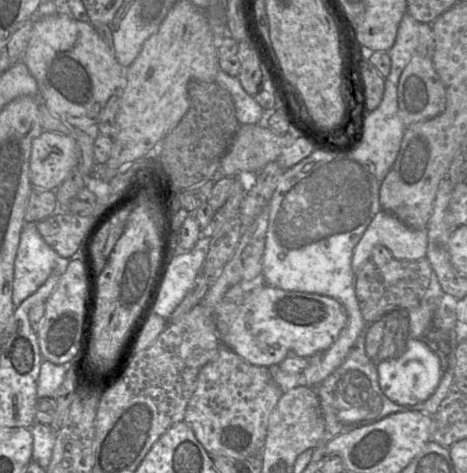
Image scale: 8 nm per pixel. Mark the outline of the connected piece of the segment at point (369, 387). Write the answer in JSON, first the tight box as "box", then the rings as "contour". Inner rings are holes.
{"box":[314,356,403,428],"contour":[[[347,356],[335,371],[314,387],[320,399],[321,410],[325,401],[328,405],[333,404],[338,418],[346,424],[356,425],[356,428],[379,421],[390,414],[402,412],[403,405],[391,401],[381,391],[377,367],[376,364],[356,363],[352,357]]]}

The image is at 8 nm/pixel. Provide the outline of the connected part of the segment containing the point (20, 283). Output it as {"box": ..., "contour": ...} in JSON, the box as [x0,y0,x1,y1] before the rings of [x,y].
{"box":[13,224,70,307],"contour":[[[26,224],[21,232],[19,246],[14,262],[13,294],[15,307],[19,306],[28,296],[33,294],[51,275],[56,268],[64,272],[70,259],[59,256],[41,237],[35,224]]]}

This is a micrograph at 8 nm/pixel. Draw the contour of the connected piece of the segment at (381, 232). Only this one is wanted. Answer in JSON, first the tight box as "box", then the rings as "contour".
{"box":[352,210,427,272],"contour":[[[381,210],[356,245],[352,268],[357,272],[365,261],[371,260],[372,250],[377,245],[388,248],[394,259],[419,260],[426,256],[427,244],[426,229],[410,228],[393,214]]]}

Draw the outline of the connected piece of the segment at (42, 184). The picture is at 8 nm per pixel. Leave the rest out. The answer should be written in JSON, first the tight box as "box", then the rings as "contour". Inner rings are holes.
{"box":[30,130,77,191],"contour":[[[45,130],[33,140],[30,179],[34,188],[55,191],[77,167],[77,142],[72,135]]]}

